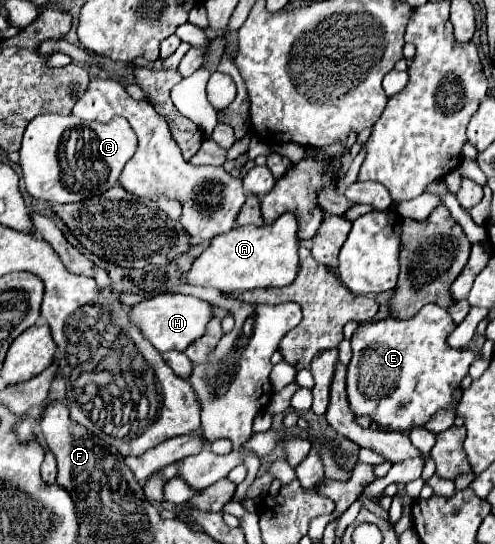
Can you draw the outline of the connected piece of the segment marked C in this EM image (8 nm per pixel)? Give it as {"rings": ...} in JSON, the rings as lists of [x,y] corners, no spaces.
{"rings":[[[52,113],[34,117],[24,131],[20,147],[20,169],[26,191],[50,203],[74,203],[100,195],[118,183],[124,165],[136,151],[136,143],[136,135],[124,117],[116,117],[108,123]]]}

